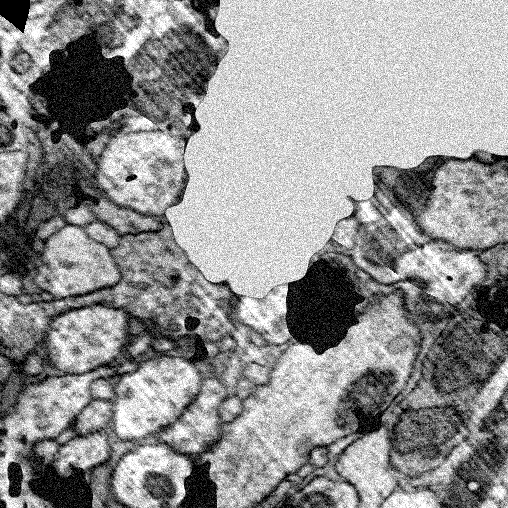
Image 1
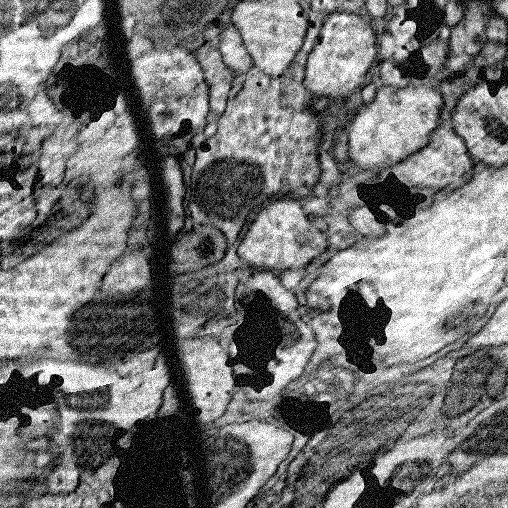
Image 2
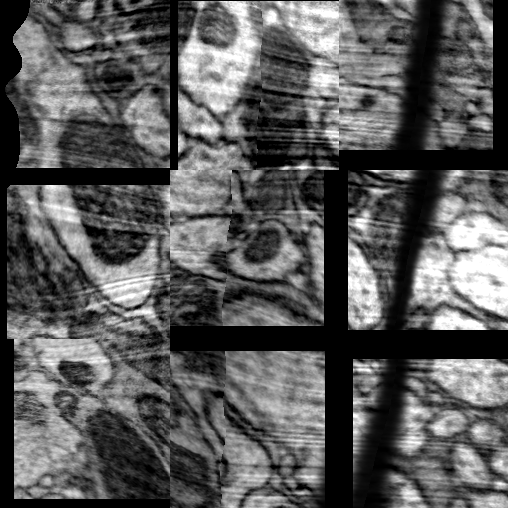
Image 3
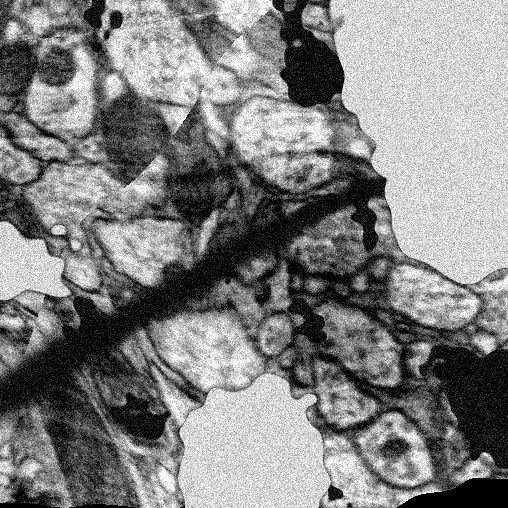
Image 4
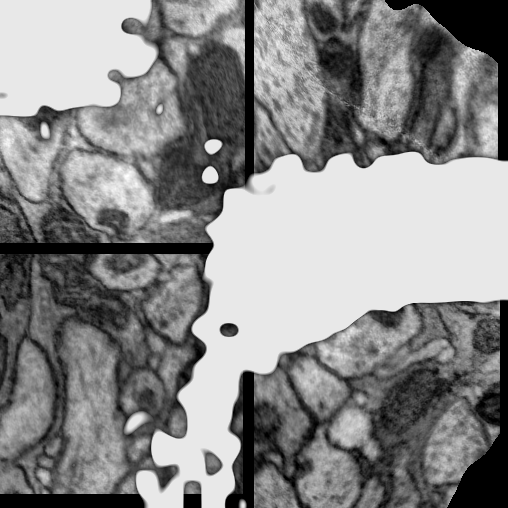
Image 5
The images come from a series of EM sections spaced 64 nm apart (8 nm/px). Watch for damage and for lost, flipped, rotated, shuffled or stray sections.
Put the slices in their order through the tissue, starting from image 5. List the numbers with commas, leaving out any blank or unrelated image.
5, 4, 3, 2, 1

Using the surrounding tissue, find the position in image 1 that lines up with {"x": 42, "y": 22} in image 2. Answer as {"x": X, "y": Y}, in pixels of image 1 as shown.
{"x": 122, "y": 21}

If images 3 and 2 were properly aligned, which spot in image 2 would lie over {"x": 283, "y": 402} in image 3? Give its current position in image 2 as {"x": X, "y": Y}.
{"x": 452, "y": 284}

